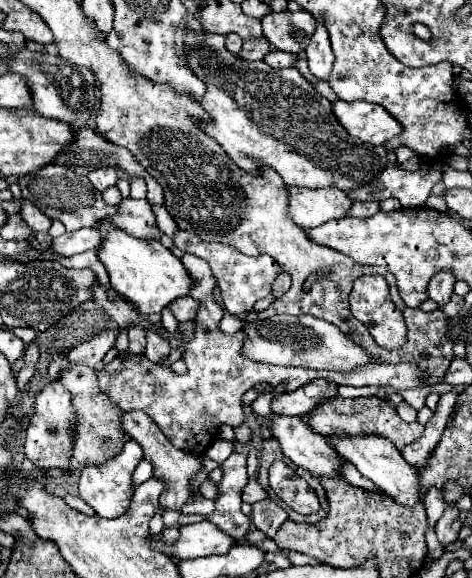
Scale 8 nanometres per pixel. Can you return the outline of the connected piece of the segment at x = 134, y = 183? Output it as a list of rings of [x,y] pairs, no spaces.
[[[131,177],[131,197],[133,199],[143,199],[145,193],[147,193],[145,181],[141,181],[141,177]]]

